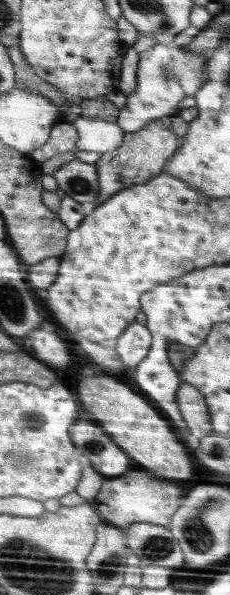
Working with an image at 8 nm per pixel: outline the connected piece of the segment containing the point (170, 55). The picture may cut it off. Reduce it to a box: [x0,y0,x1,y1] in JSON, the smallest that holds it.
[116,44,213,132]

